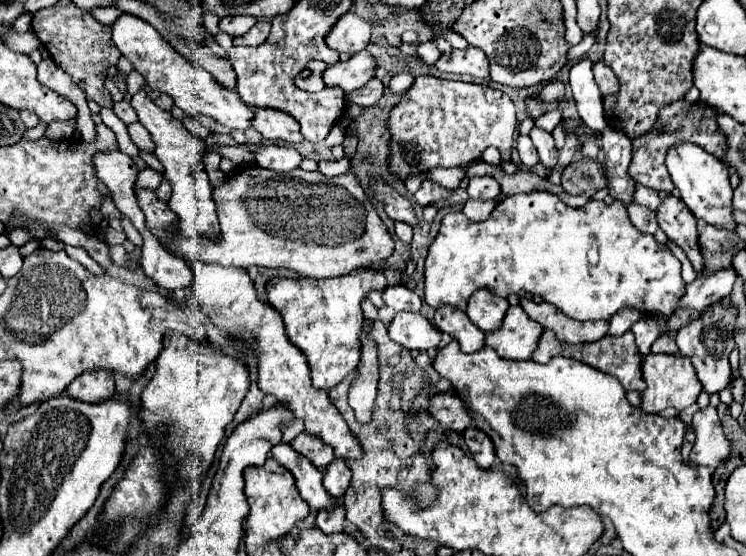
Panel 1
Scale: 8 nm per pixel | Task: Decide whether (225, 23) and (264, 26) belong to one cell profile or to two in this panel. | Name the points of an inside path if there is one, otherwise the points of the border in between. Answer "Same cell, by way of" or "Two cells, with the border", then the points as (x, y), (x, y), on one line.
Two cells, with the border (232, 38), (244, 35), (247, 31), (249, 31), (249, 29), (251, 29), (251, 27), (255, 26), (255, 23), (257, 23), (259, 19)

